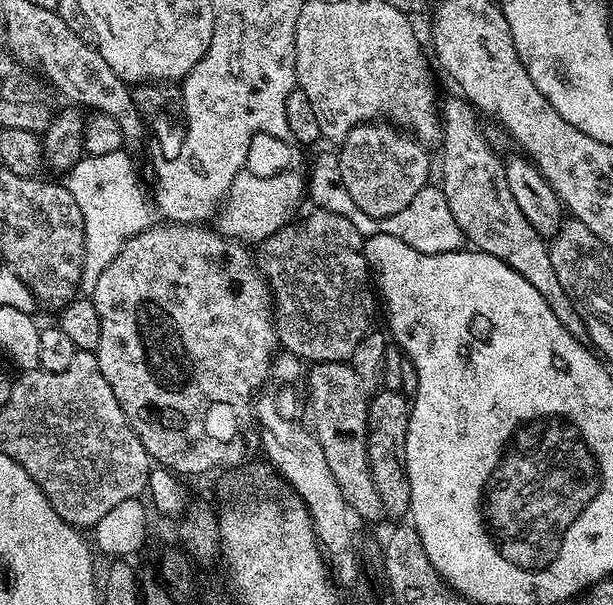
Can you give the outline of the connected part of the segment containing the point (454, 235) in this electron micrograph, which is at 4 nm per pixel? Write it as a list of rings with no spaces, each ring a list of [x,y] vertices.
[[[333,152],[321,154],[314,160],[313,168],[309,174],[307,173],[307,198],[309,202],[313,201],[312,205],[316,209],[335,212],[349,220],[364,239],[376,234],[395,236],[403,240],[403,244],[411,244],[411,248],[424,254],[442,254],[460,250],[466,245],[465,234],[459,228],[459,224],[455,224],[455,216],[451,216],[447,196],[440,185],[430,184],[422,188],[412,198],[411,204],[407,204],[407,208],[402,208],[400,212],[395,212],[395,216],[372,218],[367,216],[367,212],[363,212],[363,208],[355,204],[355,200],[351,200],[347,188],[343,188],[343,180],[339,176],[339,160],[337,154]]]

